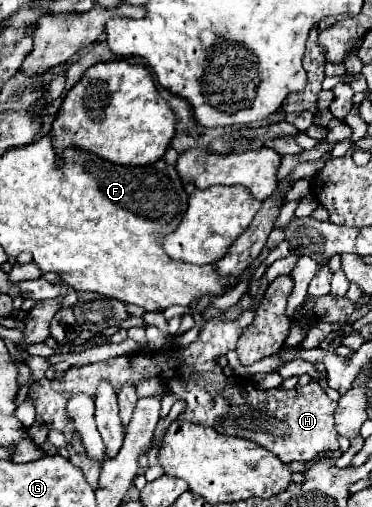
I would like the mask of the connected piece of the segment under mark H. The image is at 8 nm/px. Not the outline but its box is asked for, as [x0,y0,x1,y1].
[30,311,338,489]

